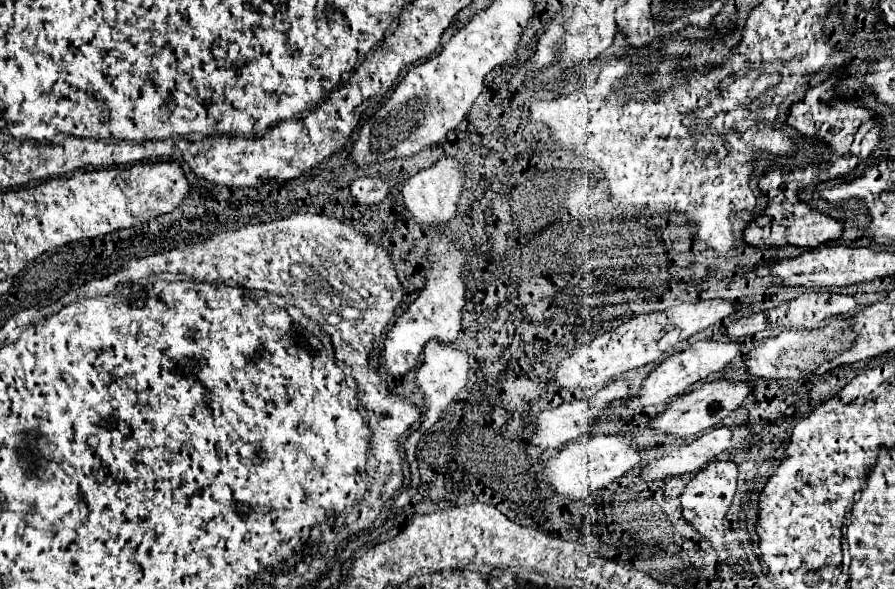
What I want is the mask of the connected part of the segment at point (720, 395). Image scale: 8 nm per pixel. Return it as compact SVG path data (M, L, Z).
M730 380L708 382L690 394L674 398L666 408L662 408L654 416L654 420L648 426L668 436L692 436L692 434L704 432L708 428L718 426L732 410L736 410L744 402L744 398L750 394L750 390L752 388L746 382L730 382Z

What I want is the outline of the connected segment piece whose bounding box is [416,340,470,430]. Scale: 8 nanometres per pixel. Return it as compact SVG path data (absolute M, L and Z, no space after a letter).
M430 340L423 350L423 363L418 372L416 372L416 386L424 392L424 400L426 400L426 420L422 422L420 430L428 430L440 416L440 410L444 410L454 398L456 394L466 386L468 382L468 354L460 352L452 345L439 343L438 340Z

